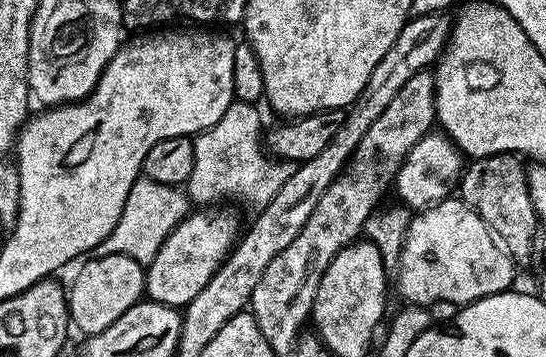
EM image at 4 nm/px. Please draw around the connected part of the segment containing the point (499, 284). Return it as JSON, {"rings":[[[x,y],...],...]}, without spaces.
{"rings":[[[447,199],[436,203],[435,205],[429,205],[427,209],[415,212],[410,218],[410,226],[406,232],[406,238],[404,239],[404,251],[400,255],[400,263],[396,270],[396,276],[398,276],[398,293],[403,297],[406,305],[417,305],[425,307],[433,307],[437,301],[447,301],[448,304],[454,305],[453,307],[461,307],[463,305],[470,305],[473,301],[479,301],[485,297],[491,297],[497,293],[507,292],[511,288],[510,285],[514,281],[514,268],[516,268],[516,262],[501,244],[496,243],[496,238],[491,233],[490,228],[484,223],[484,219],[477,213],[475,209],[469,209],[466,204],[460,199]]]}

